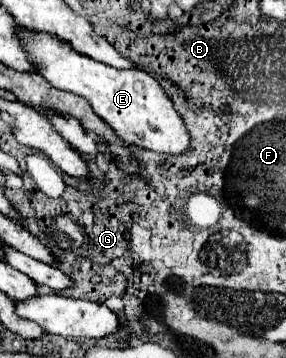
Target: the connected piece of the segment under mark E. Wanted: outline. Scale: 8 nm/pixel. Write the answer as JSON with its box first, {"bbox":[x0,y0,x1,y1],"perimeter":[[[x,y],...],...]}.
{"bbox":[19,27,189,153],"perimeter":[[[19,27],[19,43],[31,57],[41,77],[45,77],[55,89],[71,91],[85,97],[93,111],[127,143],[145,147],[159,153],[183,153],[189,147],[189,133],[181,121],[181,115],[173,109],[171,99],[161,85],[141,69],[115,69],[103,65],[93,57],[83,57],[67,45],[67,41],[55,41],[51,33],[35,33],[35,29]]]}

